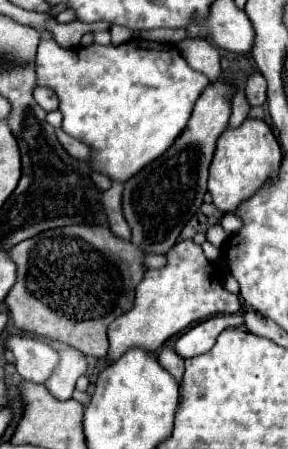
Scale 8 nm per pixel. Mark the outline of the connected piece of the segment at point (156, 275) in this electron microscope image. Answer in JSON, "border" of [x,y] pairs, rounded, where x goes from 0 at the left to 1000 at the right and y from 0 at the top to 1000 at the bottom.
{"border":[[[663,532],[622,537],[580,563],[580,590],[503,604],[497,626],[469,644],[462,684],[378,724],[378,791],[372,808],[420,795],[455,773],[503,782],[552,777],[594,746],[642,737],[663,719],[705,715],[753,697],[823,697],[830,661],[781,648],[747,595],[712,577],[705,555]]]}

